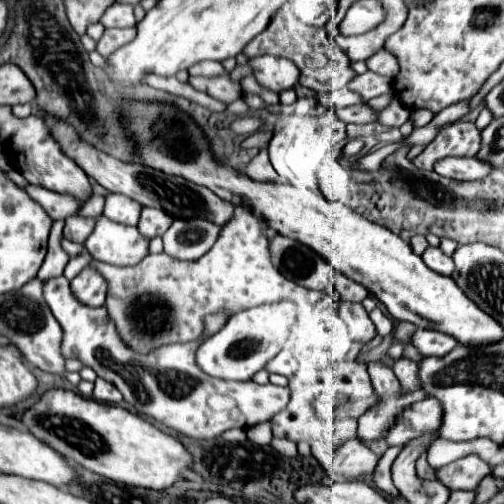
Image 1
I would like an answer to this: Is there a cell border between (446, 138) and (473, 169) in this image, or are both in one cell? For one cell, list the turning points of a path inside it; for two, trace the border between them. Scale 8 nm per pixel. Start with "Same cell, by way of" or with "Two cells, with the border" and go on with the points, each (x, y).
Two cells, with the border (433, 171), (433, 167), (442, 158), (476, 157)

